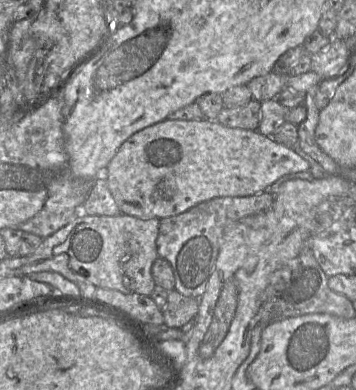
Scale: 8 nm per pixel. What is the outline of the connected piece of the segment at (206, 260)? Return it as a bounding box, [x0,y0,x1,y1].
[157,192,274,299]

